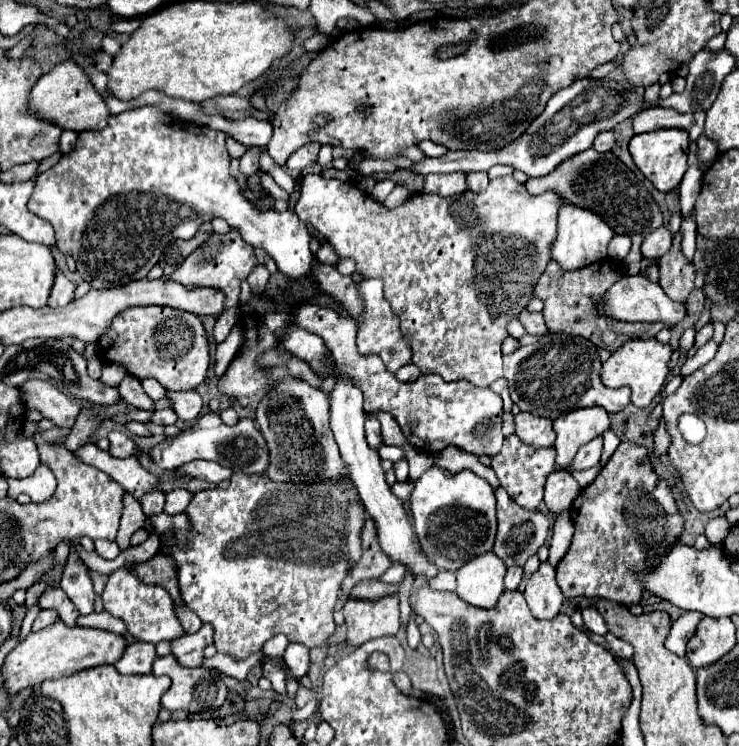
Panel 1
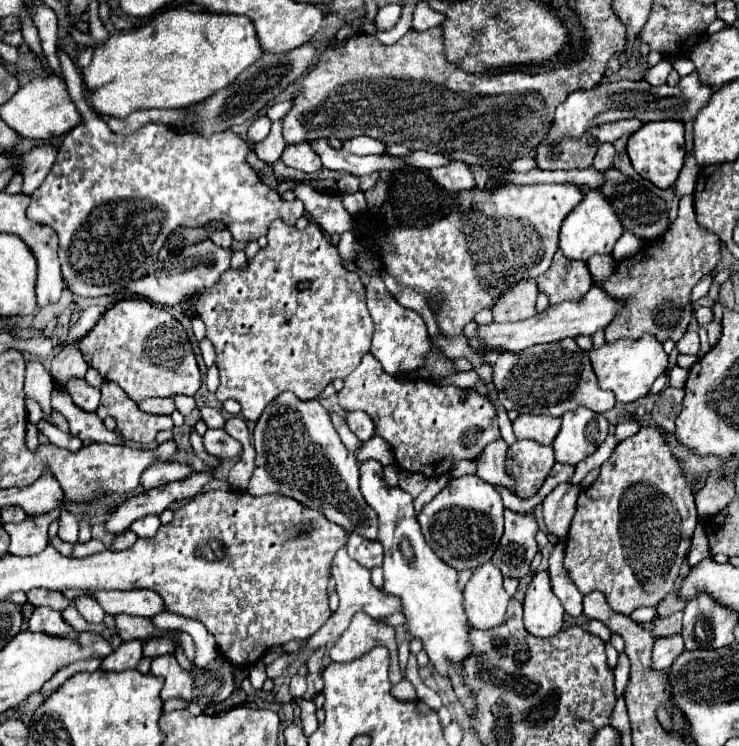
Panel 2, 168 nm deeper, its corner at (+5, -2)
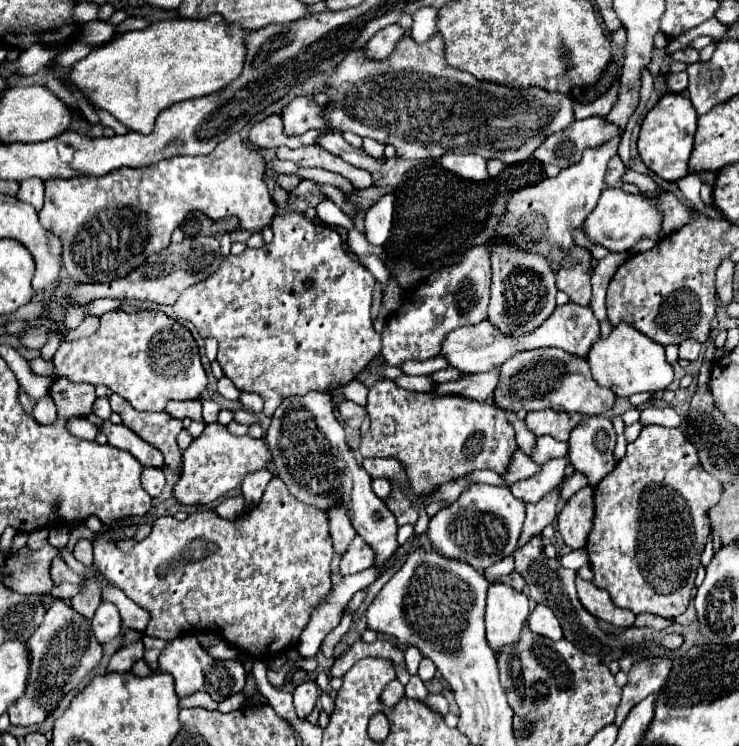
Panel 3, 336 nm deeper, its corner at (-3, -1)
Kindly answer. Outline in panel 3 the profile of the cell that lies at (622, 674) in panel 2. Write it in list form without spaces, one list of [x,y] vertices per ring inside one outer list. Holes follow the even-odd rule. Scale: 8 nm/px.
[[[648,657],[636,661],[628,671],[628,683],[622,687],[622,701],[616,709],[616,725],[620,727],[628,711],[646,699],[648,695],[654,695],[660,691],[660,687],[666,683],[666,677],[672,669],[672,659],[668,657]]]

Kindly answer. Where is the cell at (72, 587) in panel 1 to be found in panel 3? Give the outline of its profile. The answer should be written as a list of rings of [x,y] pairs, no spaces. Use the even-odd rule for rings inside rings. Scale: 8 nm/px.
[[[100,603],[96,609],[96,615],[92,619],[92,631],[96,635],[96,639],[104,645],[108,641],[112,641],[114,637],[120,635],[120,615],[114,603]]]

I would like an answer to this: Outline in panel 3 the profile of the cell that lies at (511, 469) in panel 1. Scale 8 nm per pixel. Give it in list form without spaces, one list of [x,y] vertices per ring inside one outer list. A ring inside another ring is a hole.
[[[536,437],[536,445],[532,447],[532,453],[530,453],[530,459],[538,465],[544,465],[546,461],[550,459],[556,459],[556,457],[566,457],[568,453],[568,445],[566,443],[560,443],[552,437]]]

